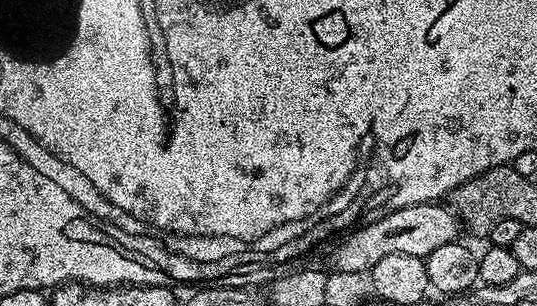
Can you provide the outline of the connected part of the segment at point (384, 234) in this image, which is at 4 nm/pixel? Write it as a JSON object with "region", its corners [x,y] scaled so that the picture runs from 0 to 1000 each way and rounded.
{"region":[[[823,663],[726,683],[713,709],[704,709],[683,735],[672,735],[669,732],[665,745],[639,771],[633,820],[618,863],[620,876],[639,899],[680,895],[721,833],[775,833],[790,846],[804,833],[804,820],[827,807],[827,794],[842,794],[857,775],[853,765],[857,725],[851,696],[844,680]]]}

